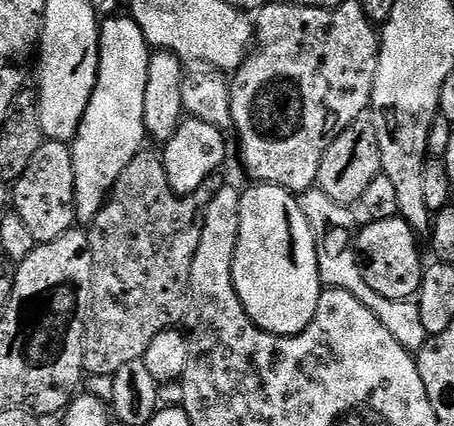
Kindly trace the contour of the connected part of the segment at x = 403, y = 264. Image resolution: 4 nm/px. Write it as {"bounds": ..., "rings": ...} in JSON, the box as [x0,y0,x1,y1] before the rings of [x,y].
{"bounds":[354,216,425,299],"rings":[[[400,216],[385,221],[368,221],[357,232],[354,248],[359,256],[366,283],[378,295],[386,295],[386,299],[415,298],[420,292],[425,266],[420,265],[420,249],[416,246],[417,230],[411,229]]]}

